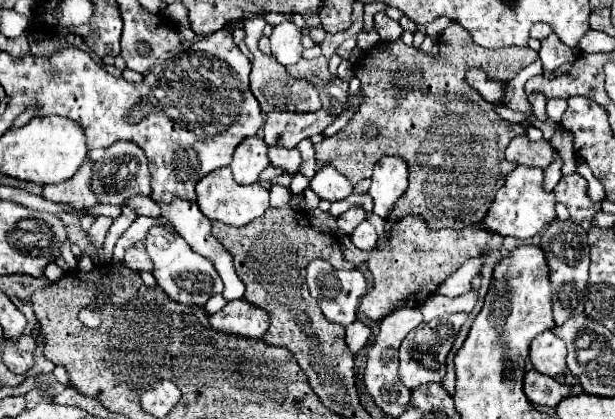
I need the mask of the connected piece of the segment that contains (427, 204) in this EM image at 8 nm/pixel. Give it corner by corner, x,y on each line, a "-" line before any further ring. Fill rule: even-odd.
451,23
439,37
439,57
431,59
423,51
405,45
401,39
397,41
381,41
371,51
365,51
363,61
357,63
355,75
361,81
361,91
365,99
353,119
347,123
345,129
335,133
333,137
325,137
321,143
315,145
317,155
317,169
325,163
333,163
337,171
341,171
353,185
355,177
371,177
371,169
381,155
397,155
407,161
409,165
409,187
407,195
401,197
399,209
393,209
389,215
391,221
403,215
423,215
429,227
441,229
463,229
467,225
479,225
485,219
487,209
493,203
495,191
505,183
509,171
515,169
513,163
505,159
505,147
515,135
523,135
523,127
517,123
503,121
495,111
493,103
487,103
465,79
469,69
483,69
491,71
491,79
509,81
513,79
523,67
531,65
537,59
537,51
531,47
503,47
503,49
487,49
477,45
469,31
463,29
459,23
-
367,121
377,123
379,135
375,139
363,137
363,125

